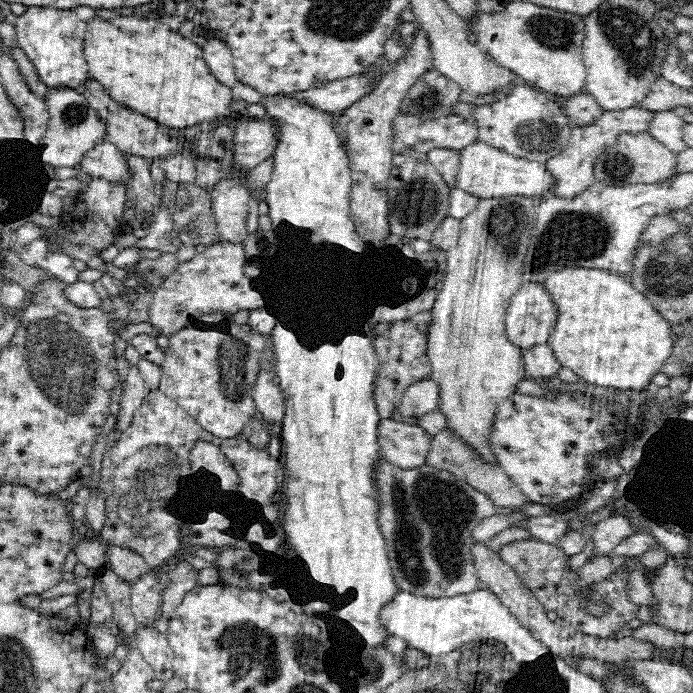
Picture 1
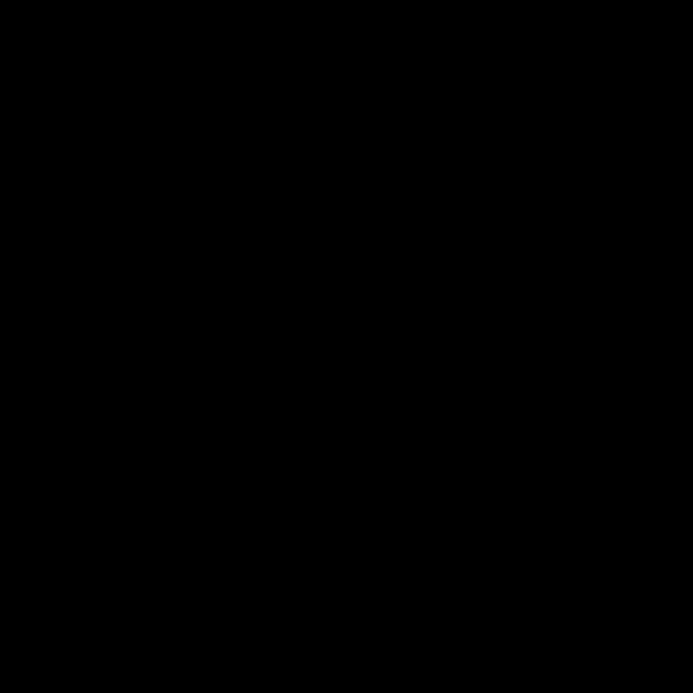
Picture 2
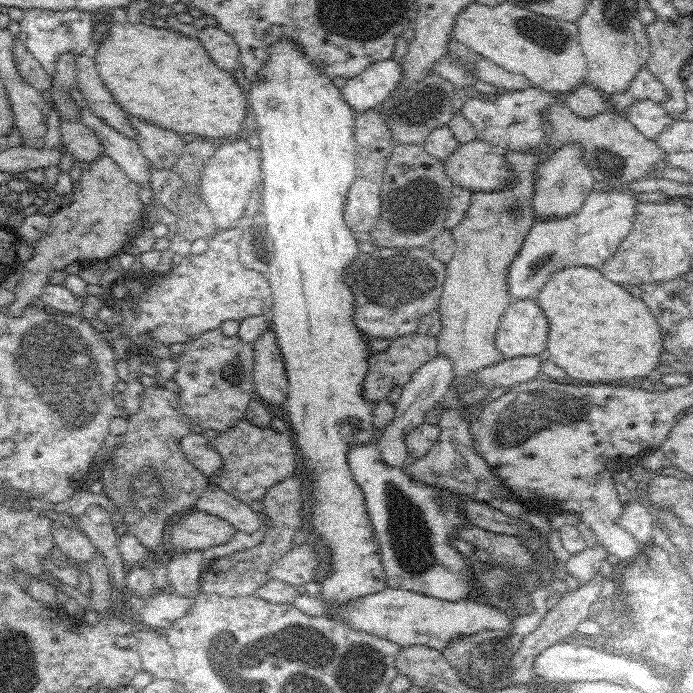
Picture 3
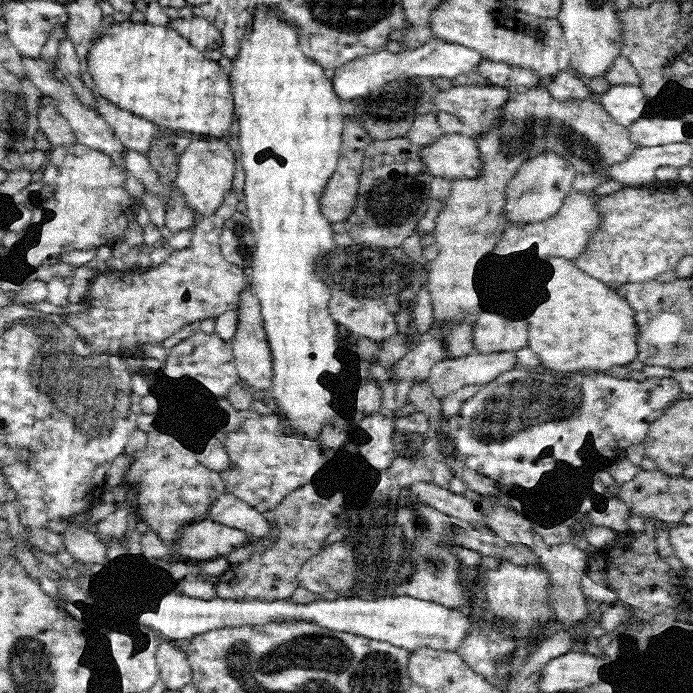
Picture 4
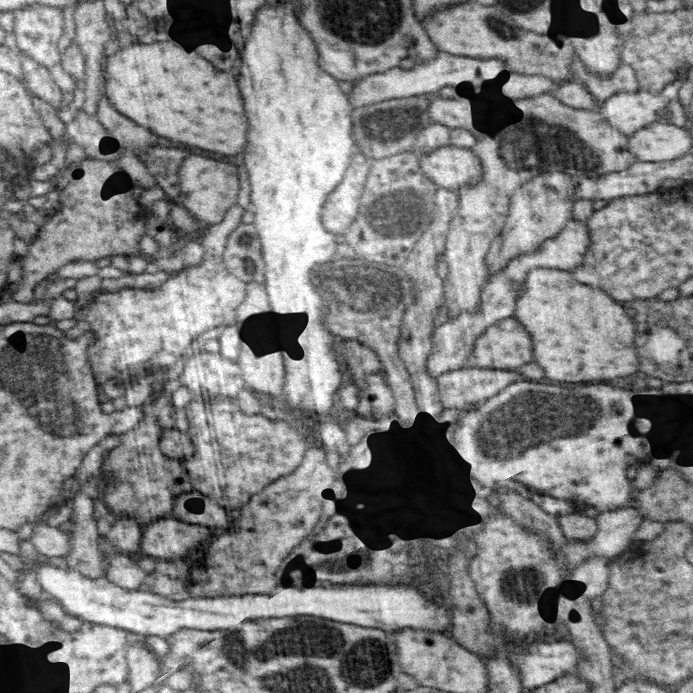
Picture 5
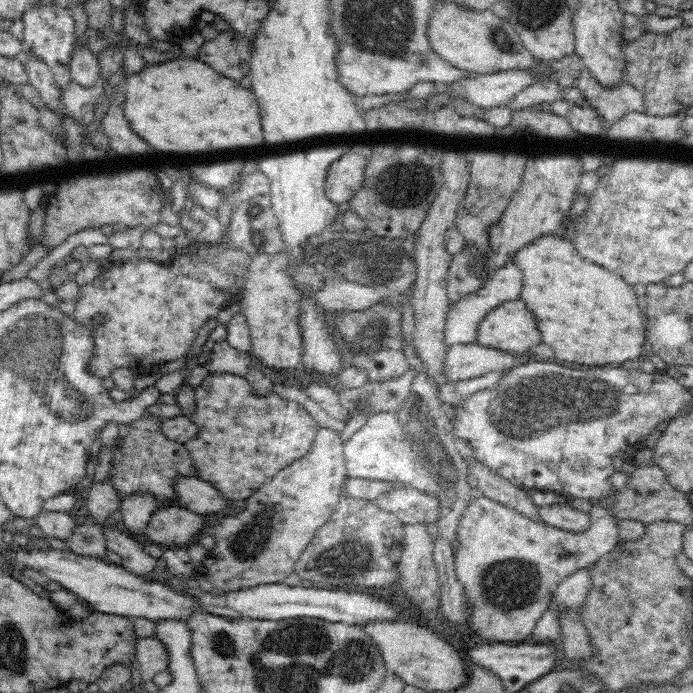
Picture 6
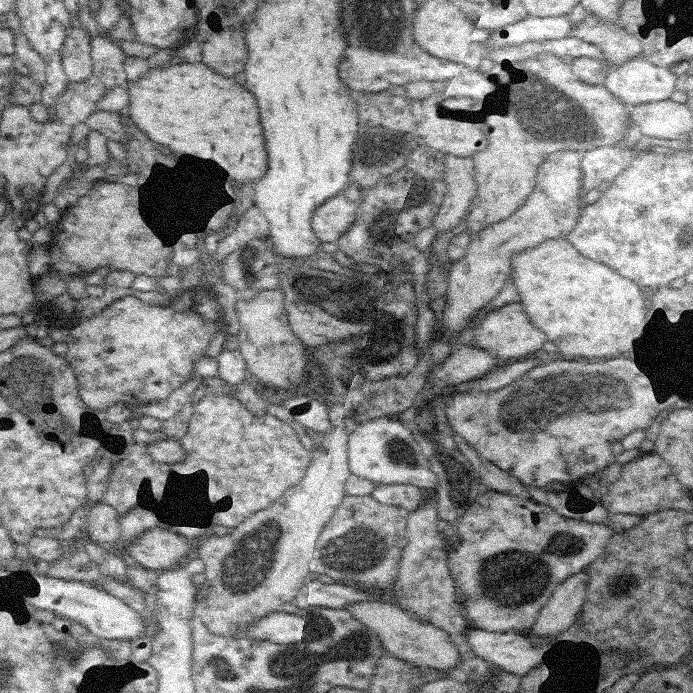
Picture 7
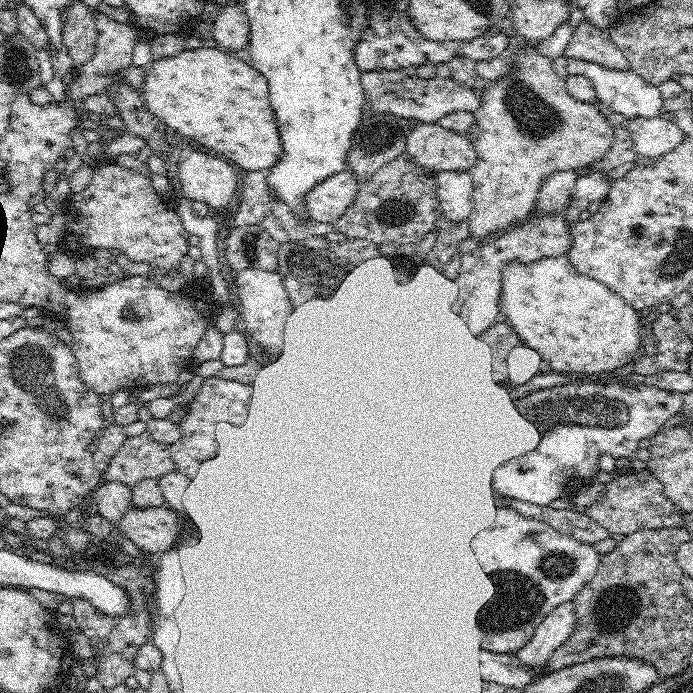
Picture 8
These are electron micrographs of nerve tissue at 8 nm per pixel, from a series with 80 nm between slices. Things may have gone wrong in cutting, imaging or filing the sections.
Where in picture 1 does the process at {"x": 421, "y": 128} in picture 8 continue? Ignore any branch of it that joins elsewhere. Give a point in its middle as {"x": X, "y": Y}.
{"x": 491, "y": 174}

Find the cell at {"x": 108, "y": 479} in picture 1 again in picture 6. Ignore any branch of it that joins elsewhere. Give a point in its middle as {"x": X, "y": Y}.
{"x": 146, "y": 461}

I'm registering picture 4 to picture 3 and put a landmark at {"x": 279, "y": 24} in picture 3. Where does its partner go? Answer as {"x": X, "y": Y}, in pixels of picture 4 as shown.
{"x": 261, "y": 16}

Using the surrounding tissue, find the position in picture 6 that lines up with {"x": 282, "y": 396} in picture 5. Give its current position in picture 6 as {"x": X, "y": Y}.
{"x": 293, "y": 380}

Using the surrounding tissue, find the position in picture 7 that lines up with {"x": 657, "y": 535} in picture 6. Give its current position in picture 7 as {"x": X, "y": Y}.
{"x": 662, "y": 524}

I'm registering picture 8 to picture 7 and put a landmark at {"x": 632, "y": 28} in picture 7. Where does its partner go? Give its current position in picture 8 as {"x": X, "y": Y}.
{"x": 627, "y": 46}

